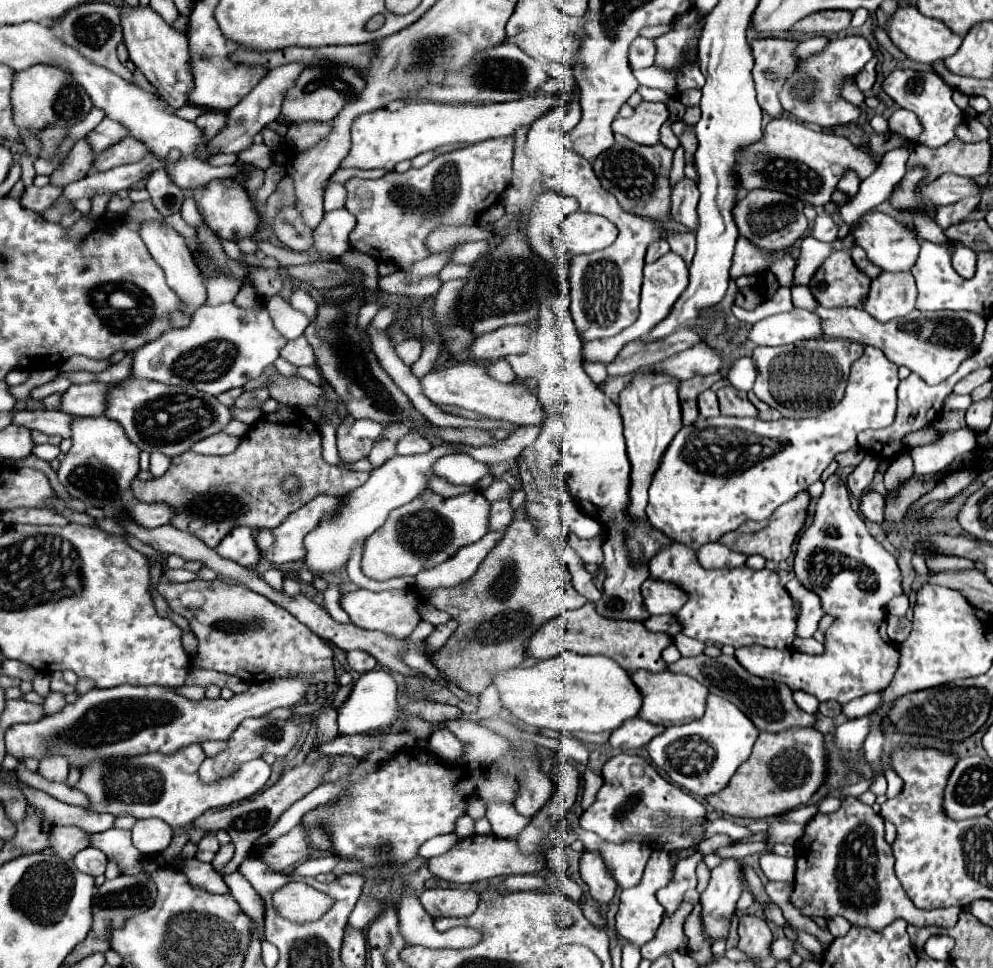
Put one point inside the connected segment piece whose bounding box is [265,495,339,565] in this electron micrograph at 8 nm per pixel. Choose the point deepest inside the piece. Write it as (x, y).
(288, 546)

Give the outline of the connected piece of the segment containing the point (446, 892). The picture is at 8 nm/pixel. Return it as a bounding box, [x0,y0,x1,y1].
[419,889,479,919]

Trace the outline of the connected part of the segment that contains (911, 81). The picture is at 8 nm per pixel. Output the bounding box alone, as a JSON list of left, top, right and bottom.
[883,69,963,147]

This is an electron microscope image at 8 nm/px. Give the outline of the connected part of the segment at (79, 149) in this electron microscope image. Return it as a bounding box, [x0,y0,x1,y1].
[51,139,95,187]

